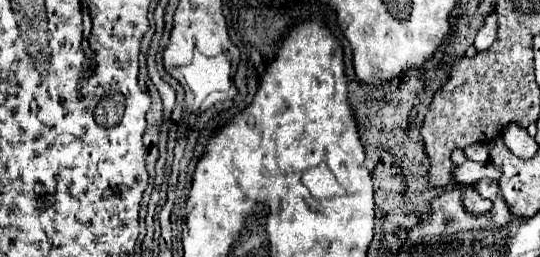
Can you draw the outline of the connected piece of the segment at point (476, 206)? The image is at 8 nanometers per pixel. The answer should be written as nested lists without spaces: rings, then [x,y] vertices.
[[[462,187],[462,189],[464,189],[464,205],[466,205],[468,213],[472,213],[472,215],[484,215],[490,209],[490,201],[482,199],[478,195],[478,191],[474,191],[472,187]]]

